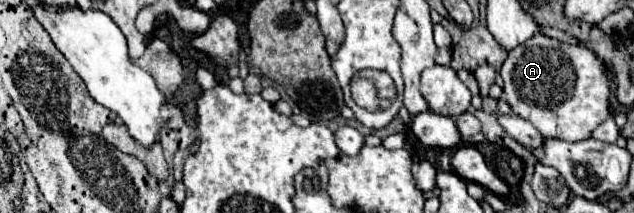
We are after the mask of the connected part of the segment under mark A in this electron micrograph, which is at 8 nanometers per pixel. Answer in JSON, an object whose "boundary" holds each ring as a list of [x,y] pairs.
{"boundary":[[[535,35],[523,47],[509,53],[499,73],[503,77],[503,97],[511,109],[531,121],[543,137],[581,141],[611,115],[607,67],[593,51],[581,45]]]}

